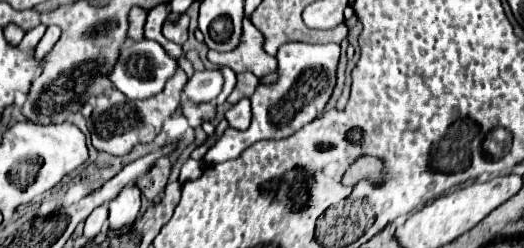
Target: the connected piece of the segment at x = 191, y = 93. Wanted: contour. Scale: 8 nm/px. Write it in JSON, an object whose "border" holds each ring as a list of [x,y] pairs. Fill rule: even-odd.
{"border":[[[217,69],[201,71],[193,73],[193,77],[183,87],[183,95],[193,103],[207,103],[221,93],[221,87],[223,87],[223,77]]]}

